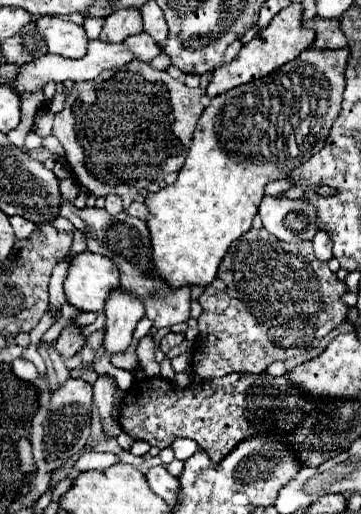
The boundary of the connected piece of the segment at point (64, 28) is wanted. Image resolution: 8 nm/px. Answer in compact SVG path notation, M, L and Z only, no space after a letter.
M41 17L37 21L37 29L41 29L41 33L45 35L49 53L53 55L79 59L87 53L89 39L83 25L61 17Z

